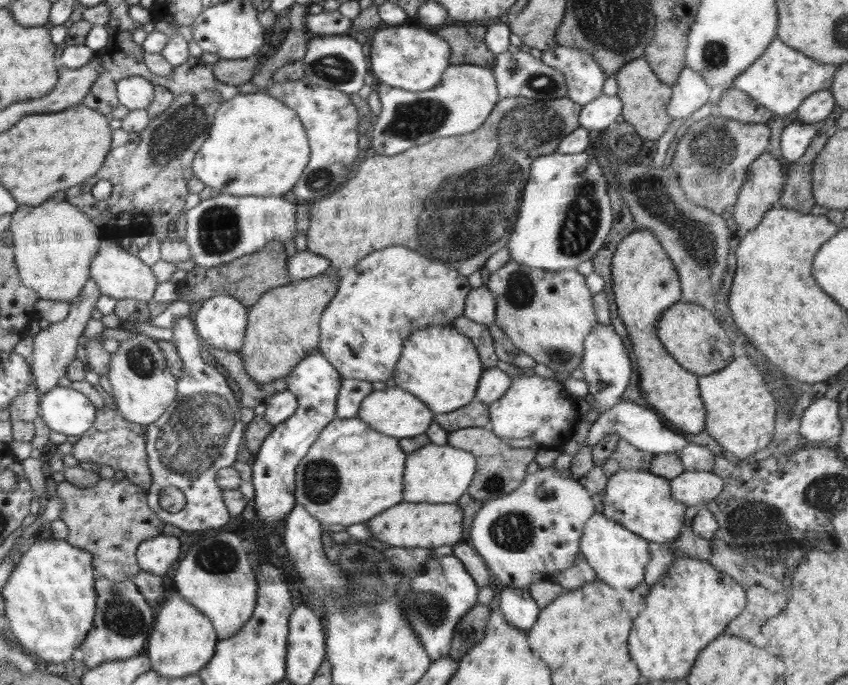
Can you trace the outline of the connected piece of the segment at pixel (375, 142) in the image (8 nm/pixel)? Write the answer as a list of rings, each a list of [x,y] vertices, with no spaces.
[[[474,64],[449,65],[441,81],[432,88],[410,92],[379,82],[375,89],[382,104],[372,130],[371,153],[400,154],[408,146],[420,146],[435,139],[456,134],[472,135],[490,116],[499,101],[492,70]]]

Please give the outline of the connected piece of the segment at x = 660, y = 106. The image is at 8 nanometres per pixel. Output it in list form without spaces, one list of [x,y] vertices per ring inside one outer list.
[[[645,57],[632,60],[632,62],[621,66],[614,75],[617,84],[615,94],[623,104],[622,116],[626,123],[634,127],[634,131],[644,141],[658,140],[669,129],[672,118],[667,114],[667,104],[671,99],[673,90],[668,84],[664,84],[652,72]]]

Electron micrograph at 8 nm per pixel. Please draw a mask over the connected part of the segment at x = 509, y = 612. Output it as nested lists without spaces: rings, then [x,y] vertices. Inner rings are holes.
[[[503,587],[499,610],[508,624],[526,632],[536,622],[541,608],[526,588]]]

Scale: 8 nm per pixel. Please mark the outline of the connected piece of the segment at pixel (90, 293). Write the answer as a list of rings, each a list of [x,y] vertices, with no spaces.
[[[90,278],[81,294],[72,301],[68,316],[60,322],[52,323],[50,327],[33,336],[33,352],[29,361],[32,376],[35,378],[37,390],[40,394],[56,388],[61,378],[65,376],[69,364],[76,358],[78,340],[86,328],[86,323],[92,318],[92,310],[97,308],[96,304],[101,295],[100,285],[97,284],[96,280]]]

